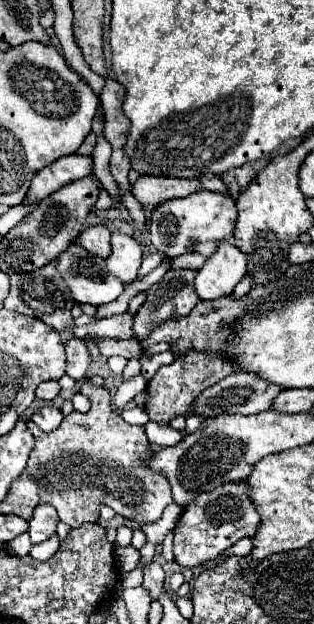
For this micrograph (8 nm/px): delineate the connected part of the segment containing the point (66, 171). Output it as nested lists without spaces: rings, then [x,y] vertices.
[[[78,154],[62,156],[52,166],[48,166],[46,170],[40,170],[40,174],[34,176],[30,192],[26,194],[24,202],[46,198],[48,194],[56,192],[60,186],[92,174],[92,168],[94,168],[92,156],[78,156]]]

